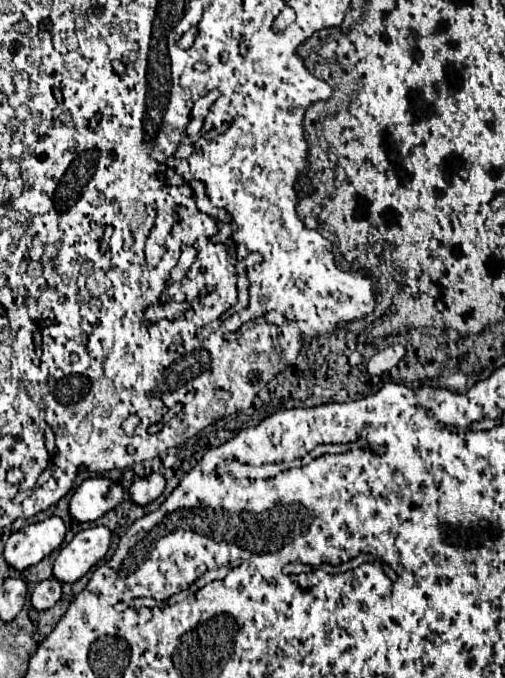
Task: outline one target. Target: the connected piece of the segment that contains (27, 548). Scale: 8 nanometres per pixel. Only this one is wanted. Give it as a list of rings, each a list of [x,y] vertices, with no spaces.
[[[50,516],[44,522],[36,522],[14,532],[4,548],[6,562],[16,570],[26,570],[38,564],[52,550],[56,550],[66,536],[66,526],[62,518]]]

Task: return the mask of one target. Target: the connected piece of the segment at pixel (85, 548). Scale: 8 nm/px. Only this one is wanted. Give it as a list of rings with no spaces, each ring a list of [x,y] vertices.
[[[92,524],[80,530],[64,548],[60,548],[54,560],[54,576],[60,582],[80,580],[92,566],[96,566],[108,552],[112,532],[104,524]]]

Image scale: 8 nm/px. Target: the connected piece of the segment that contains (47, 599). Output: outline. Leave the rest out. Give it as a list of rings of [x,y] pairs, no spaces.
[[[56,578],[42,580],[32,594],[32,606],[36,610],[48,610],[60,600],[60,596],[62,596],[62,588]]]

